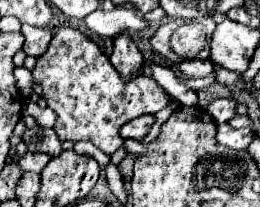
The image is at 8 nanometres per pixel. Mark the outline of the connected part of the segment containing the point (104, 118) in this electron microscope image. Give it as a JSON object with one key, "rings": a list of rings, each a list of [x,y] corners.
{"rings":[[[62,27],[54,33],[46,53],[36,59],[36,67],[32,69],[32,77],[42,85],[42,97],[46,99],[48,107],[56,113],[54,131],[64,141],[92,141],[104,153],[114,153],[124,141],[118,139],[118,127],[128,123],[140,115],[154,115],[156,111],[166,107],[166,95],[162,87],[148,75],[138,75],[134,81],[124,83],[118,71],[112,67],[110,59],[102,53],[102,49],[82,31],[72,27]]]}

